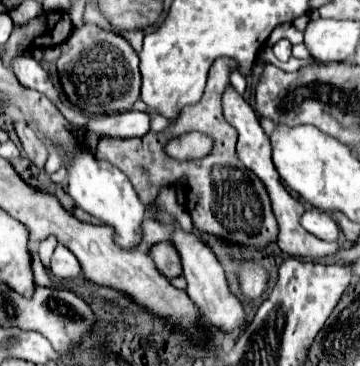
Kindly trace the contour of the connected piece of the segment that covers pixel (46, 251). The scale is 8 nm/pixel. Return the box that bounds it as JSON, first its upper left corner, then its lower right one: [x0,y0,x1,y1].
[39,237,55,273]

